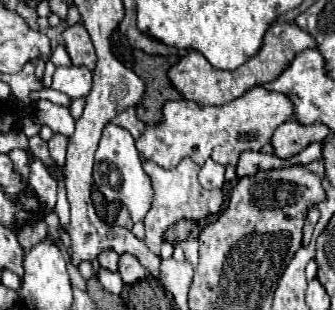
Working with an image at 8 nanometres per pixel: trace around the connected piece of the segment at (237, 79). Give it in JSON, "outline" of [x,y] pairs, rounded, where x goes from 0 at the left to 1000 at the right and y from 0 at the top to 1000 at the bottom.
{"outline":[[[812,74],[788,113],[788,139],[782,139],[776,165],[758,184],[746,184],[728,210],[716,210],[710,223],[699,223],[699,229],[645,223],[615,197],[615,184],[603,171],[567,165],[555,184],[543,184],[525,210],[507,216],[501,248],[549,319],[567,319],[597,345],[609,345],[609,339],[675,339],[675,332],[699,326],[704,313],[716,313],[728,294],[740,294],[764,274],[818,261],[842,235],[842,223],[872,197],[872,184],[884,171],[896,171],[907,158],[931,158],[931,152],[943,152],[937,126],[913,100],[901,100],[890,81]]]}

